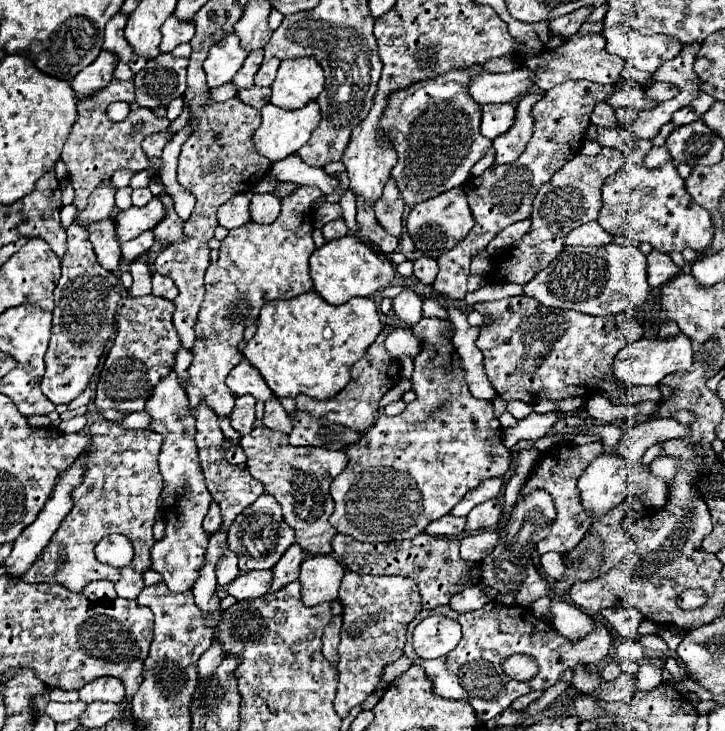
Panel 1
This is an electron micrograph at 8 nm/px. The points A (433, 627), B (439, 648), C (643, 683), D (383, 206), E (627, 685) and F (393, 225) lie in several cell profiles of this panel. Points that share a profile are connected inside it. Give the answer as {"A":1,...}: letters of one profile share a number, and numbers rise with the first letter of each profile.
{"A":1,"B":1,"C":2,"D":3,"E":4,"F":3}

